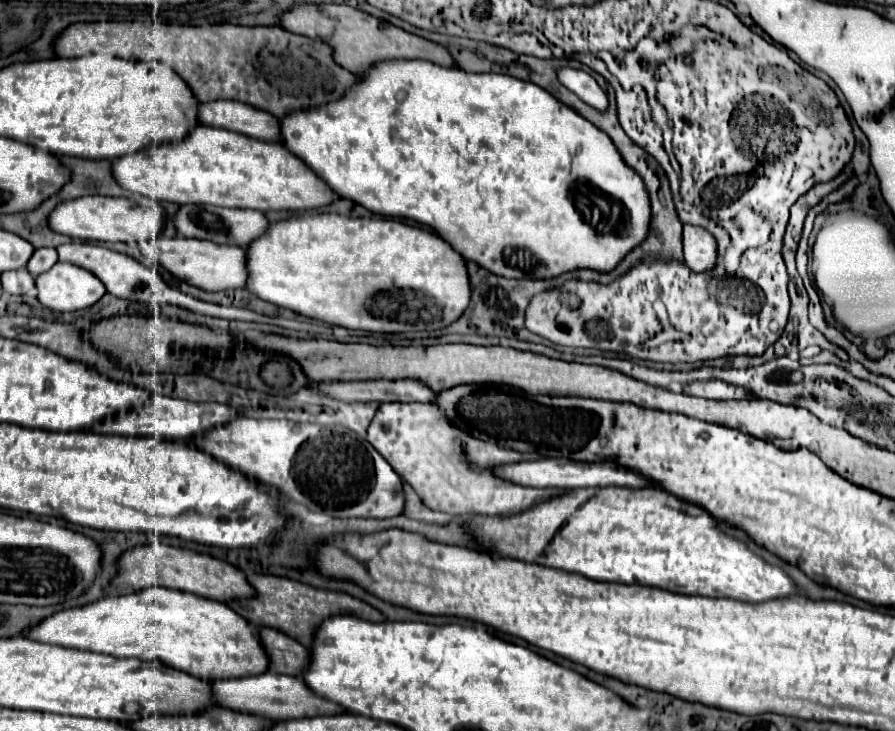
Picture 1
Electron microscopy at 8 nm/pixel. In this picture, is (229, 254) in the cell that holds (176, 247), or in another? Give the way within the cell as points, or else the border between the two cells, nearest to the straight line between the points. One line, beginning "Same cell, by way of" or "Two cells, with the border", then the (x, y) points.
Same cell, by way of (210, 251)

